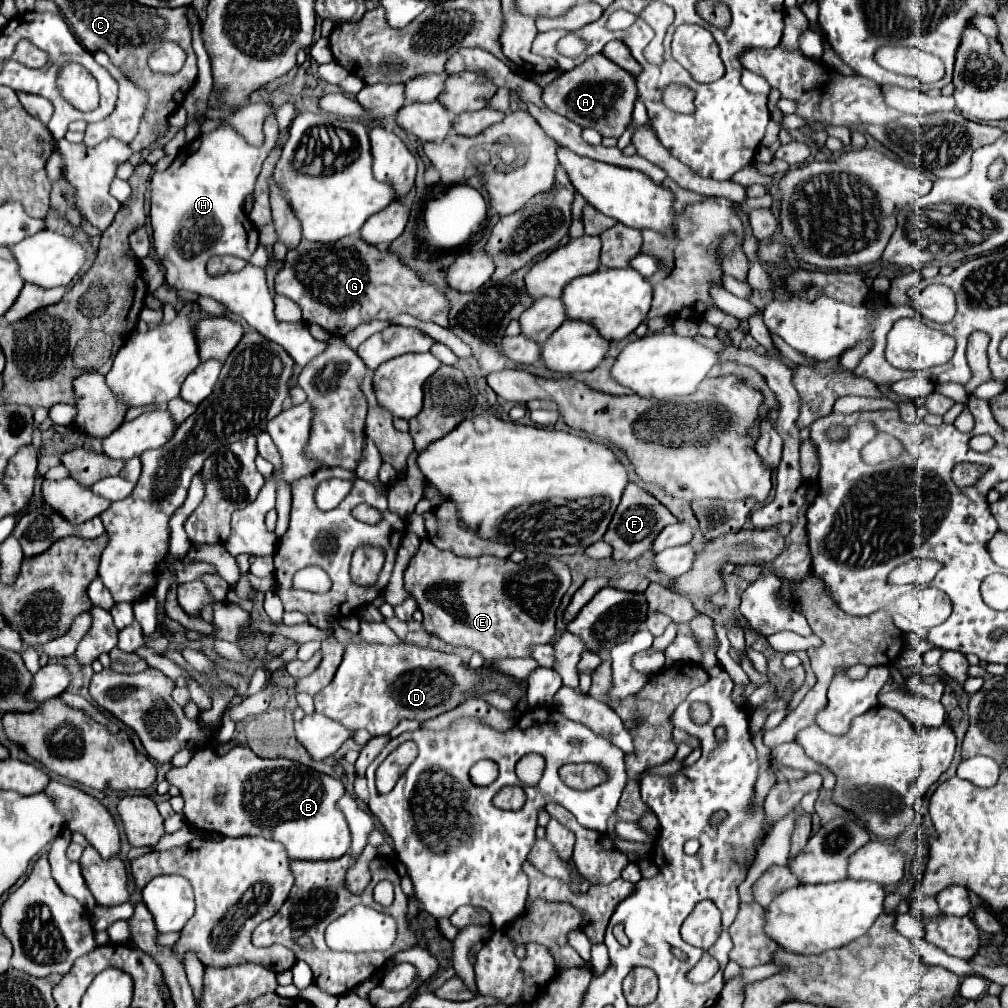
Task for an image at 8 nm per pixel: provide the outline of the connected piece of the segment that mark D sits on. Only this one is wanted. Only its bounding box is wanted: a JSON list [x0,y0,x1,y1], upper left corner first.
[314,643,480,735]

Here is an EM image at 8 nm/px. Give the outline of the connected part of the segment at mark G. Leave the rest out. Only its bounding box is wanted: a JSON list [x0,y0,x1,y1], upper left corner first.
[276,235,448,337]

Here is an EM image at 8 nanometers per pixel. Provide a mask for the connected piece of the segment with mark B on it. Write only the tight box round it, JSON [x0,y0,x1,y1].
[166,747,350,861]

